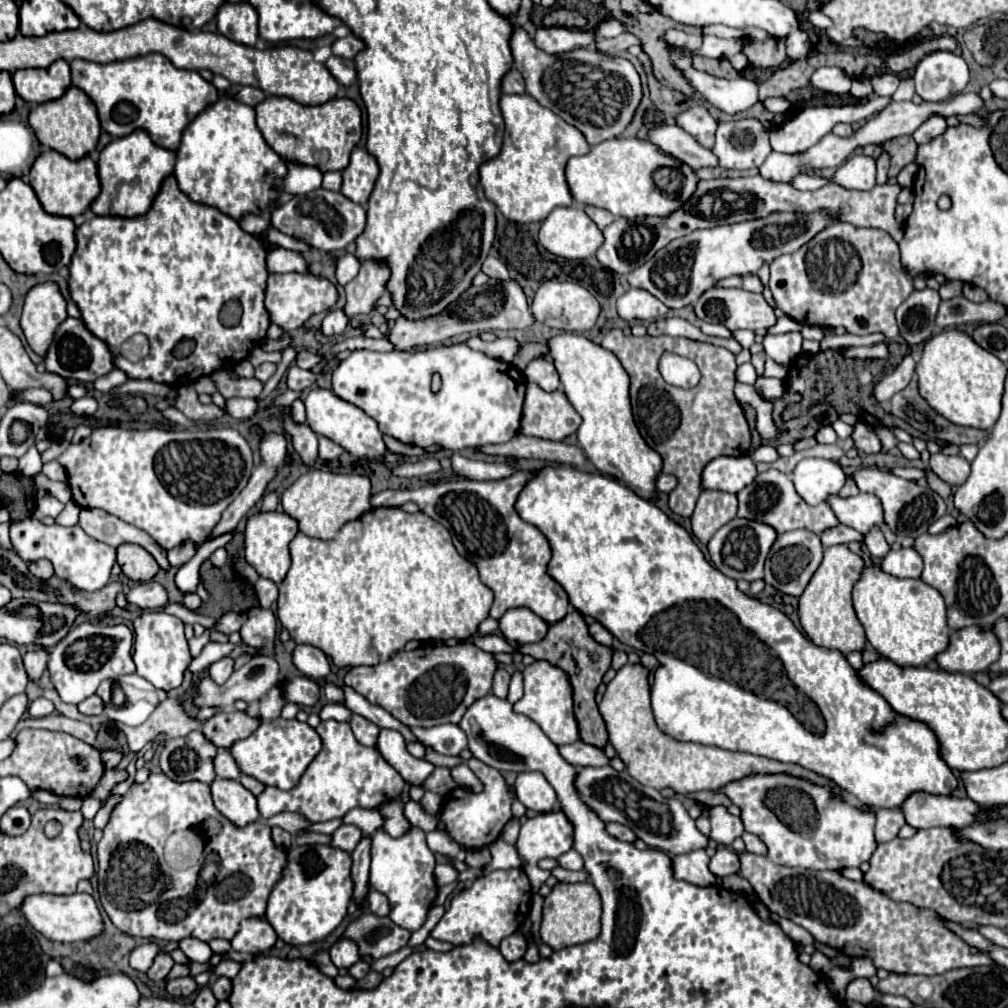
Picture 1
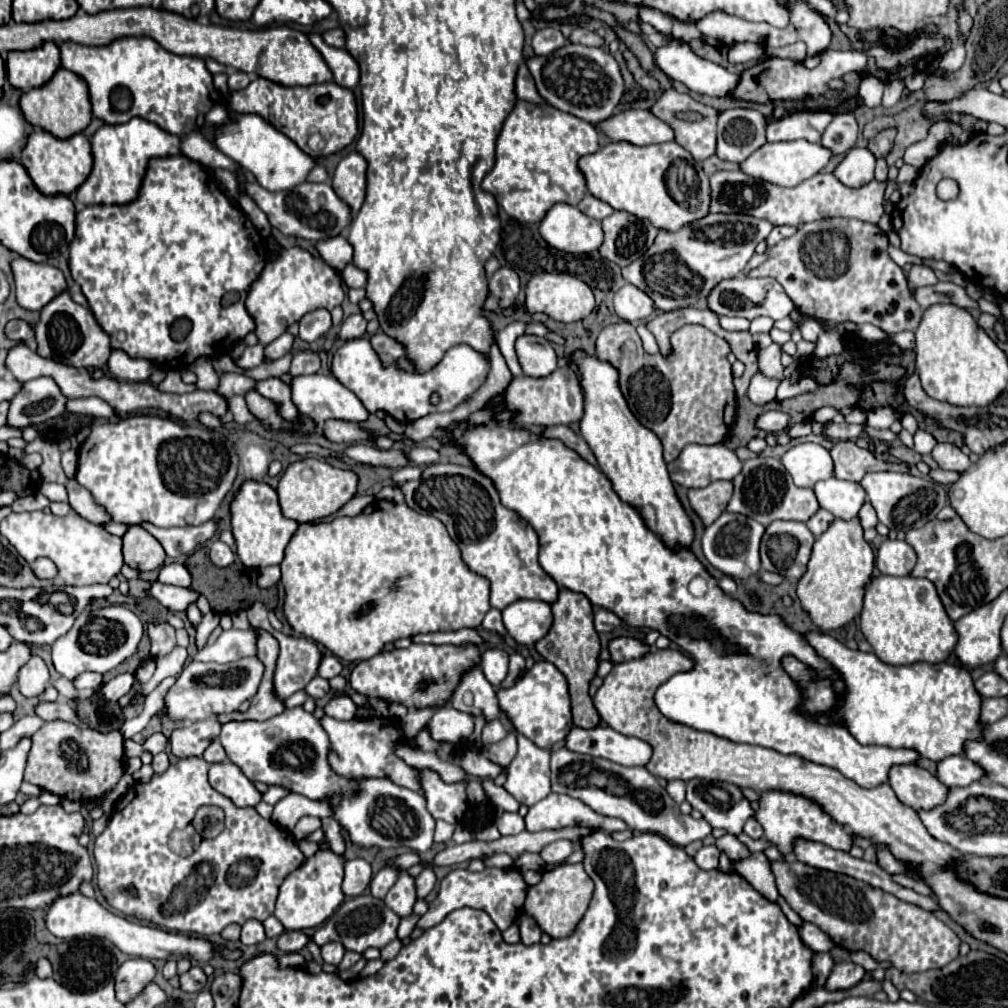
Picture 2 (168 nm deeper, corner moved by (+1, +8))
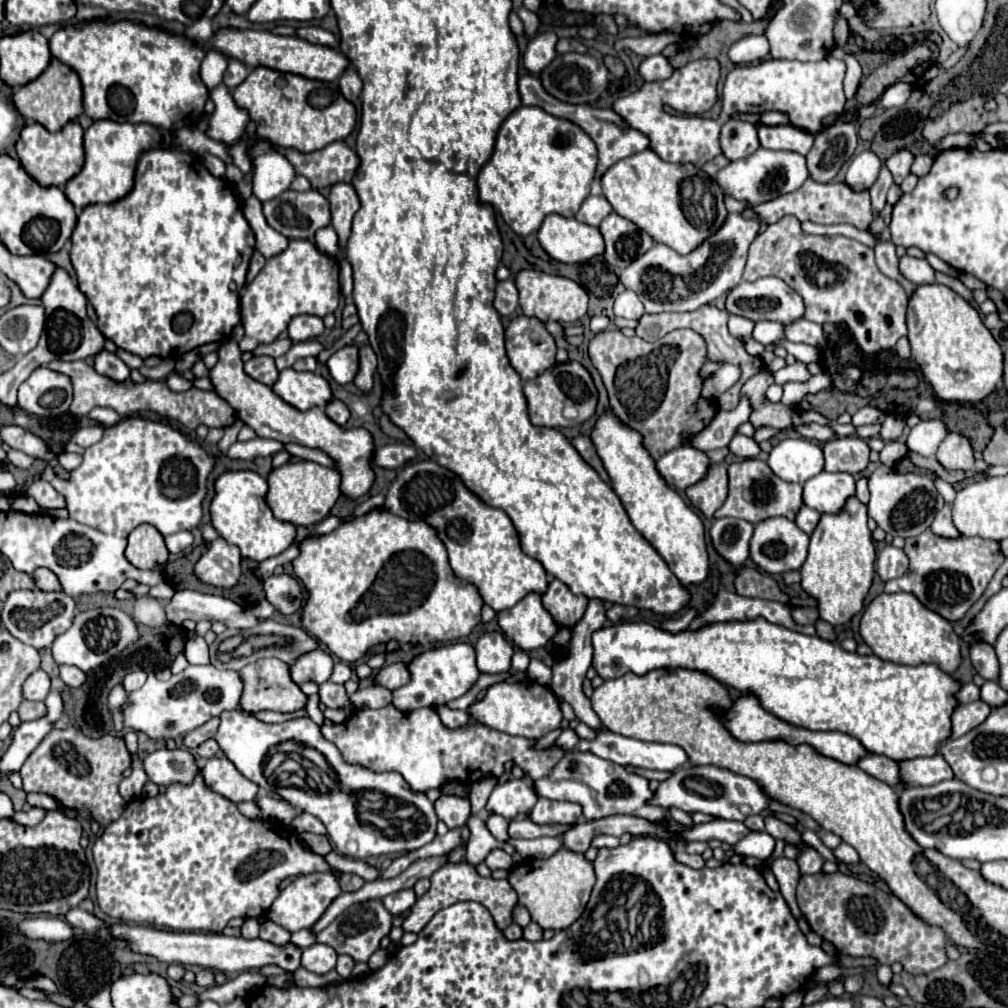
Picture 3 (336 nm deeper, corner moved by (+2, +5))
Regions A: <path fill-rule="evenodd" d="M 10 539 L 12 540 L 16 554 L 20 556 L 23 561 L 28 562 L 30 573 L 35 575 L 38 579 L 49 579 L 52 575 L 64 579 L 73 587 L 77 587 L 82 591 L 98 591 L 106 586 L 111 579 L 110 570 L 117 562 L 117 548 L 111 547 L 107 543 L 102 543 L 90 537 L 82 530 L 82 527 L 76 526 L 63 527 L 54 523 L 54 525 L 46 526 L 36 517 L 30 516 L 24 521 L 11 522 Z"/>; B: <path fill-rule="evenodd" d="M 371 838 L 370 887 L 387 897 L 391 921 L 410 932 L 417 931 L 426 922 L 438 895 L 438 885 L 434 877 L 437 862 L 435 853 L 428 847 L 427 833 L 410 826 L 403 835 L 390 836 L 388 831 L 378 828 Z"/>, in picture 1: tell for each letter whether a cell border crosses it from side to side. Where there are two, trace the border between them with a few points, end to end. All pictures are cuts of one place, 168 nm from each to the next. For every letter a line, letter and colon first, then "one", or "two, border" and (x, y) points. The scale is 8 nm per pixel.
A: two, border (28, 562), (38, 558), (45, 558), (52, 565), (54, 573)
B: one

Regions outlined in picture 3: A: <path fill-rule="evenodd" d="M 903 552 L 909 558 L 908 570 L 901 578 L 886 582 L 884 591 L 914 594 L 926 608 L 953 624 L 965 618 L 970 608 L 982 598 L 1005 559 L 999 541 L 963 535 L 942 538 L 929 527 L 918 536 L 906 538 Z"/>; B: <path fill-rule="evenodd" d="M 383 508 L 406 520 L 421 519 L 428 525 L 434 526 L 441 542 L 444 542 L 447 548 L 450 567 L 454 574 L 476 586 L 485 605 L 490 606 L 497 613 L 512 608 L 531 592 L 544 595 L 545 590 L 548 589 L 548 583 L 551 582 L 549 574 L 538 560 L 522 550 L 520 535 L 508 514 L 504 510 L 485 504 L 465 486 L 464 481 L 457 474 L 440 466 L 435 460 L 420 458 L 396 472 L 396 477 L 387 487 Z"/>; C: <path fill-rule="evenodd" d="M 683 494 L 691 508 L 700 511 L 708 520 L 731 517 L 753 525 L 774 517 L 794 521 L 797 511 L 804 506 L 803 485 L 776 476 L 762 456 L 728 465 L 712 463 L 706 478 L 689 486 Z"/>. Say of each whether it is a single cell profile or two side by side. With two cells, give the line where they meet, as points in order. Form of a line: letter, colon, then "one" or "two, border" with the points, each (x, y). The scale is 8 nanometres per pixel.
A: one
B: one
C: two, border (727, 465), (728, 491), (725, 500), (713, 514), (714, 518)

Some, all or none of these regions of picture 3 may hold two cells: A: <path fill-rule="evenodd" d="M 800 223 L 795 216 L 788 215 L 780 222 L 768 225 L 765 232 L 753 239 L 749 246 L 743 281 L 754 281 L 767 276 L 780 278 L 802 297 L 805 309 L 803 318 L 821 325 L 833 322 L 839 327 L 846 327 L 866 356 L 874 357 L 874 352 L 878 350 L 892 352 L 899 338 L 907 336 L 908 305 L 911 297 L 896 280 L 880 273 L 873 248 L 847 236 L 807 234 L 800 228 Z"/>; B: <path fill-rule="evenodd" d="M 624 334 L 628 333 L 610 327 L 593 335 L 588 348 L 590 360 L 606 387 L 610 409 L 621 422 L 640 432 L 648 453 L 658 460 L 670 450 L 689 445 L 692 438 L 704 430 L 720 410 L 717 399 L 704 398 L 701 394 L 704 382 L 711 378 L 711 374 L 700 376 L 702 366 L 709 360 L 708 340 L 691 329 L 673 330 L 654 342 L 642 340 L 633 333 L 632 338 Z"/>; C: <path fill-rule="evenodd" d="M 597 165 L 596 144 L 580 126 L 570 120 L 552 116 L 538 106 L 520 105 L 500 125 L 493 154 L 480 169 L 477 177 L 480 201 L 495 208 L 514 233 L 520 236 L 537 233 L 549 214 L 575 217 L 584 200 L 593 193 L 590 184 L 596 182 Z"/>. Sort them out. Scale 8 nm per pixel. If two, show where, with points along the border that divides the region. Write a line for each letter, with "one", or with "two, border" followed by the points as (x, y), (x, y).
A: one
B: one
C: one

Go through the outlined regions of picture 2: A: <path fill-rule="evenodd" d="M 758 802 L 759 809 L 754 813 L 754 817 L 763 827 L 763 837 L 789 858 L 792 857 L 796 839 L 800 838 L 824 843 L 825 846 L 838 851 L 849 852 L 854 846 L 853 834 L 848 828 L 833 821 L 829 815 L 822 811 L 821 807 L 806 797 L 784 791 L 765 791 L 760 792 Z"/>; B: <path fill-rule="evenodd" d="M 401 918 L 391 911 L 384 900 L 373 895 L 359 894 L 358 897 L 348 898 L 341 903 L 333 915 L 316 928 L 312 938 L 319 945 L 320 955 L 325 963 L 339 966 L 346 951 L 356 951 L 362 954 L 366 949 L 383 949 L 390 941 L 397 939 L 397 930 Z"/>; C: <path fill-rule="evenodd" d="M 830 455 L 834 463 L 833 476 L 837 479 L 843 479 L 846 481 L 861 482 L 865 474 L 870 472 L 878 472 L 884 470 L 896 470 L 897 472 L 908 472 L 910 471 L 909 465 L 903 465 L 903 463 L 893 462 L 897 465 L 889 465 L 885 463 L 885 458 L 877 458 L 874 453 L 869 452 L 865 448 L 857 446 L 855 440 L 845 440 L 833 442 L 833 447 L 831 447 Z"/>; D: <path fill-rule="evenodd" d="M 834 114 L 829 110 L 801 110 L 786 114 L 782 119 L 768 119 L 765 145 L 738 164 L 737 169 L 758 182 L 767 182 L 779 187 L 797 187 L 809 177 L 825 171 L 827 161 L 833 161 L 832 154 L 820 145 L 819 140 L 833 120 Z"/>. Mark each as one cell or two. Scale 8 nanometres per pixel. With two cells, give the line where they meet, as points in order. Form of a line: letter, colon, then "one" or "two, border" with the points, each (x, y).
A: one
B: two, border (320, 948), (329, 941), (337, 941), (346, 950)
C: one
D: two, border (766, 142), (795, 140), (798, 138), (810, 142), (818, 142)

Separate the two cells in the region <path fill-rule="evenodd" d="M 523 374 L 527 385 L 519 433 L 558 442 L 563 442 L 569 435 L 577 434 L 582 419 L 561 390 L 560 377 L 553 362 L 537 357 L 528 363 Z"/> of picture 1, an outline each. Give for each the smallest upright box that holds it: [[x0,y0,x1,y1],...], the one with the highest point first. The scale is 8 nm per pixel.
[[523,357,561,393],[519,382,580,442]]

